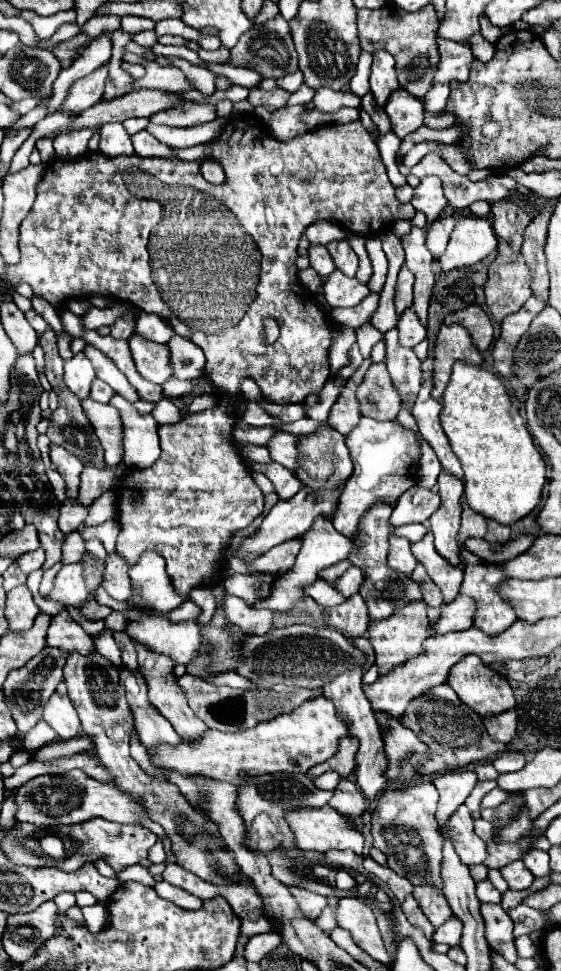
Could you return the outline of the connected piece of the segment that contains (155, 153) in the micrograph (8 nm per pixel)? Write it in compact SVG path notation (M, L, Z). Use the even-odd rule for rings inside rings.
M141 130L137 132L135 136L131 136L133 140L133 148L137 152L137 156L143 156L143 158L167 158L167 160L179 160L173 150L169 146L165 146L155 138L151 136L147 130Z

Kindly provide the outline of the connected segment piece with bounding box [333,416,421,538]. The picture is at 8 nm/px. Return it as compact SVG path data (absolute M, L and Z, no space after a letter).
M362 416L359 424L347 434L347 448L353 460L353 474L345 482L339 498L339 518L335 518L333 526L347 538L355 538L359 520L375 502L393 504L405 490L417 484L421 438L413 430L403 428L397 420L377 421Z

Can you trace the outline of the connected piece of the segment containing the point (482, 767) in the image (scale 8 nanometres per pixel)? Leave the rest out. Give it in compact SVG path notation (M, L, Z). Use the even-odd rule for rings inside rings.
M479 764L479 766L475 766L475 774L477 774L479 780L495 780L499 776L497 770L491 764Z

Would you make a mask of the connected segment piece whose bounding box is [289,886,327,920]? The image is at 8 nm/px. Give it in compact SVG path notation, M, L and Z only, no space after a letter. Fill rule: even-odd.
M291 886L289 890L295 896L303 914L307 914L311 920L317 920L321 910L327 906L327 898L321 896L321 894L315 894L315 892L309 892L305 888L297 888L297 886Z

